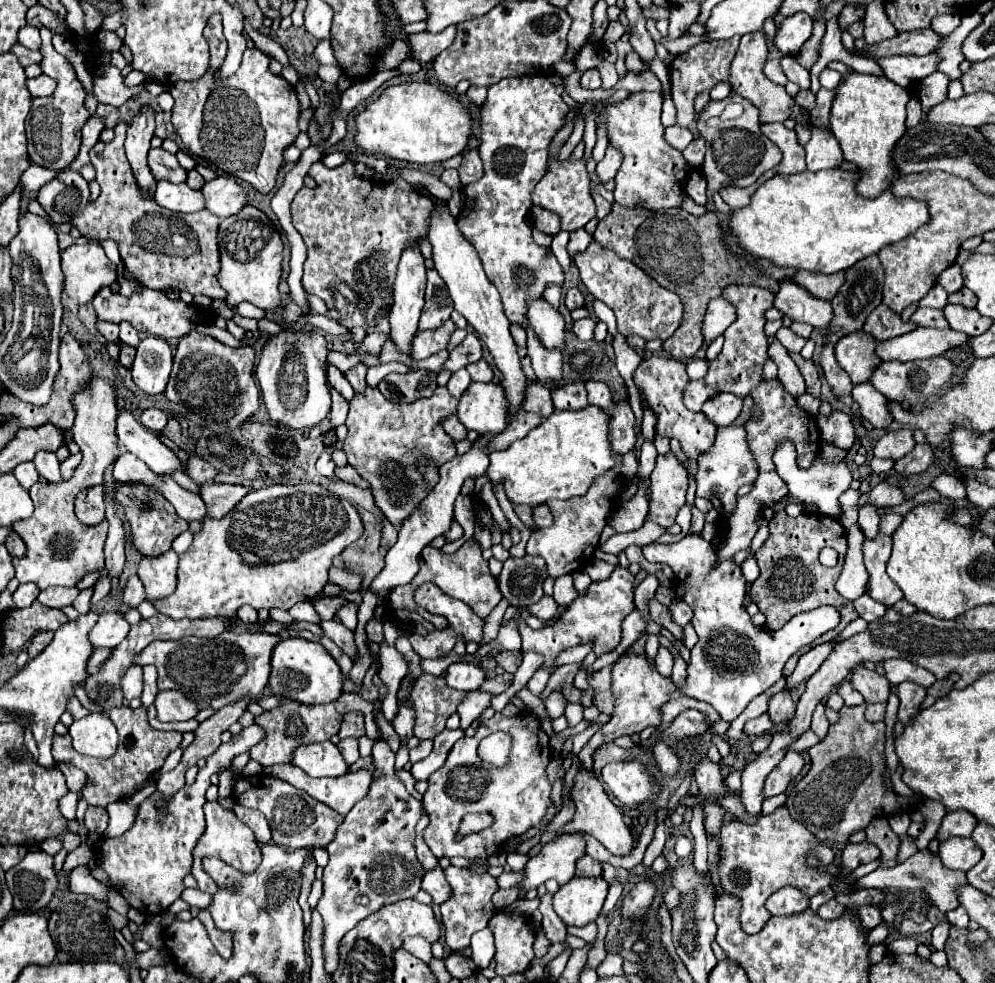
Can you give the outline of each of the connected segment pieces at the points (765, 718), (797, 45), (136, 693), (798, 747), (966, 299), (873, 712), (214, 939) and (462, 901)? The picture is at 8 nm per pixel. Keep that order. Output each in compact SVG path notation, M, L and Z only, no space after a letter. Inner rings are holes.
M765 713L765 715L757 717L757 719L749 719L749 721L745 723L745 733L751 735L751 737L757 737L757 735L767 733L771 727L773 727L773 723L771 723L769 715Z
M797 13L785 17L775 35L775 47L786 55L793 55L801 49L805 39L809 39L813 31L813 19L805 13Z
M133 665L125 673L125 679L121 679L121 691L123 691L123 695L125 695L127 701L141 697L141 685L143 685L143 679L141 677L143 677L141 667L139 665Z
M805 733L805 735L801 735L795 743L791 743L789 745L788 751L807 751L809 747L813 747L817 743L817 737L813 737L813 733Z
M963 287L961 291L949 295L949 303L959 303L959 305L963 305L963 307L971 307L971 309L973 309L975 303L977 303L977 297L973 295L973 291L969 291L967 287Z
M869 703L867 709L865 709L865 719L871 721L871 723L877 723L877 721L883 721L885 717L885 703Z
M203 909L203 911L199 913L199 921L205 925L205 929L207 929L207 933L209 933L209 939L211 939L211 943L215 945L217 952L225 959L231 957L233 951L233 936L231 933L219 931L219 929L215 927L213 919L211 919L211 913L209 913L207 909Z
M447 867L445 869L447 881L453 889L453 895L449 901L445 901L441 905L441 923L445 929L445 943L449 945L449 949L459 951L469 947L469 939L475 931L481 931L487 927L489 917L495 913L493 911L493 877L489 873L477 873L469 867Z

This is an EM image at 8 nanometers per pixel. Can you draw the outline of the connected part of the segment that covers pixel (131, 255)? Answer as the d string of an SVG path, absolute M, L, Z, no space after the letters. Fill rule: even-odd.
M125 123L117 125L115 139L111 143L99 141L89 151L101 193L85 207L85 211L81 211L81 215L73 219L73 225L83 237L91 237L95 241L113 239L119 245L125 269L139 277L149 289L173 287L179 291L189 291L191 295L225 299L225 289L217 281L217 271L221 269L217 241L219 219L209 211L175 213L159 207L155 199L143 197L125 157L125 131Z

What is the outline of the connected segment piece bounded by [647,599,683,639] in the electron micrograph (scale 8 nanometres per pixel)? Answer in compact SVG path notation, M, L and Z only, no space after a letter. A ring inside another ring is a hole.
M649 599L649 601L647 601L647 607L649 607L649 615L651 615L651 619L653 619L655 623L659 623L659 625L665 627L665 629L669 629L677 639L683 639L683 637L681 637L681 631L683 631L683 629L673 623L671 613L669 613L669 609L667 609L665 605L661 605L657 599Z

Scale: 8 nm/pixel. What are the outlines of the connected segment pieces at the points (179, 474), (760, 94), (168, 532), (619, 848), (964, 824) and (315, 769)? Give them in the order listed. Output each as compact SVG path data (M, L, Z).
M175 471L171 477L184 489L200 493L200 487L184 471Z
M761 31L753 33L753 35L743 35L741 37L741 45L737 49L737 55L733 59L731 65L731 73L729 73L729 83L731 89L749 99L757 109L759 109L759 121L761 123L777 123L777 121L785 121L789 117L789 109L795 103L793 97L789 97L785 93L785 87L775 85L773 81L769 81L763 73L763 65L767 61L767 43L765 43L765 35Z
M115 483L115 499L117 499L125 519L129 521L129 527L131 527L131 533L133 533L133 545L143 557L155 557L155 555L169 551L171 541L179 533L187 531L187 521L181 519L173 511L173 505L169 505L169 501L163 495L157 495L151 489L147 491L143 485L137 487L137 485Z
M579 763L579 769L577 769L577 775L575 775L575 781L573 781L573 791L571 791L571 799L575 803L575 815L573 819L557 829L557 831L545 831L541 835L541 845L549 843L551 839L563 835L563 833L575 833L575 831L585 831L589 835L593 835L599 843L603 843L613 855L629 855L631 849L633 849L633 837L631 837L631 831L627 829L627 825L623 823L623 813L613 805L611 797L607 795L603 783L597 779L595 771L593 769L585 769L583 763Z
M967 811L947 813L937 831L937 839L945 841L947 837L953 837L953 835L971 837L971 831L975 829L975 825L977 825L977 819L973 819L973 815L969 815Z
M331 741L299 747L291 763L301 767L309 777L341 777L349 773L349 765Z

